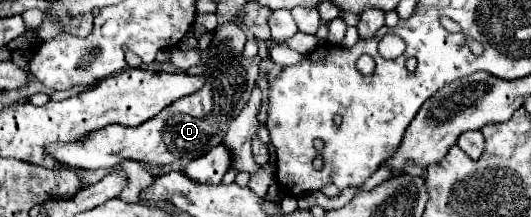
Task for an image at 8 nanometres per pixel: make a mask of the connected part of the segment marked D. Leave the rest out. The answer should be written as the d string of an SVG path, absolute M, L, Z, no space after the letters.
M228 21L220 27L214 29L212 33L212 41L210 47L204 51L204 73L202 77L206 77L206 85L198 91L192 93L190 97L182 97L178 101L174 101L174 105L168 105L166 109L162 109L162 113L158 113L158 117L152 117L150 121L138 125L138 127L122 127L122 125L108 125L106 129L100 129L96 133L92 133L86 141L80 143L64 143L64 145L50 145L48 151L62 163L66 165L78 165L84 169L98 169L98 167L112 167L118 165L126 159L138 161L142 165L150 165L150 167L168 167L168 165L186 165L192 159L198 159L202 155L206 155L210 149L214 149L214 145L220 145L222 137L226 135L226 129L230 125L230 121L234 117L238 117L238 113L242 111L242 107L246 105L246 101L250 99L250 93L256 87L256 79L258 79L258 63L262 61L260 57L244 57L244 45L246 45L246 33L242 29L242 25L238 25L236 21Z

